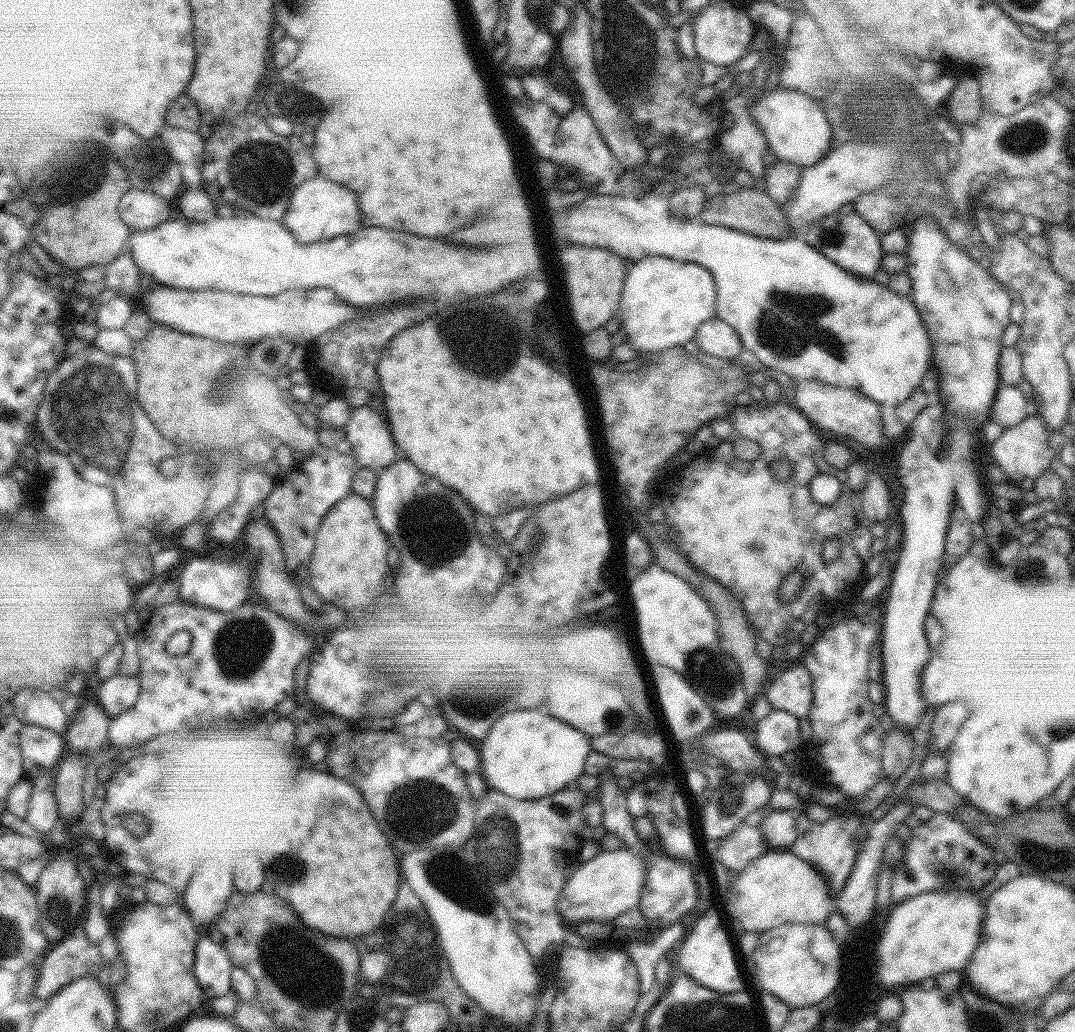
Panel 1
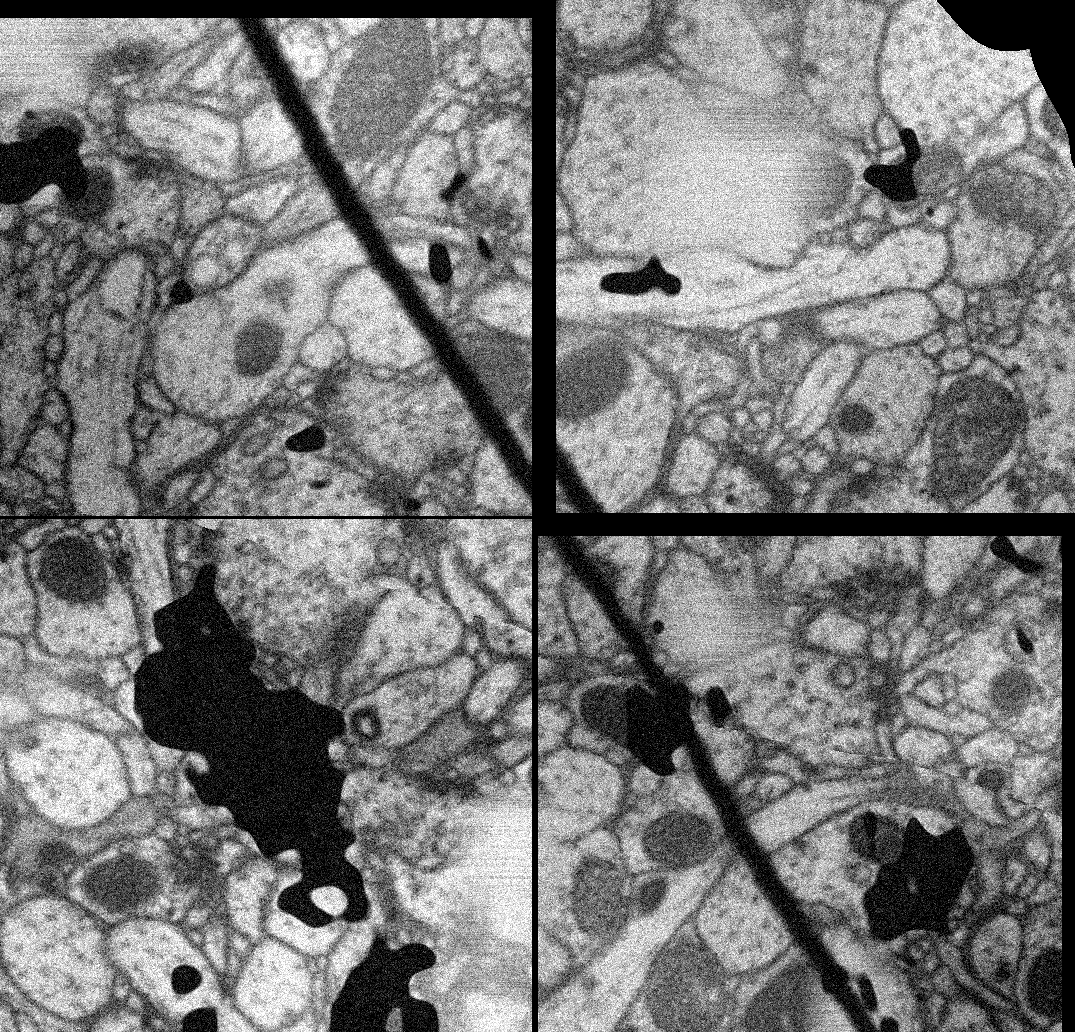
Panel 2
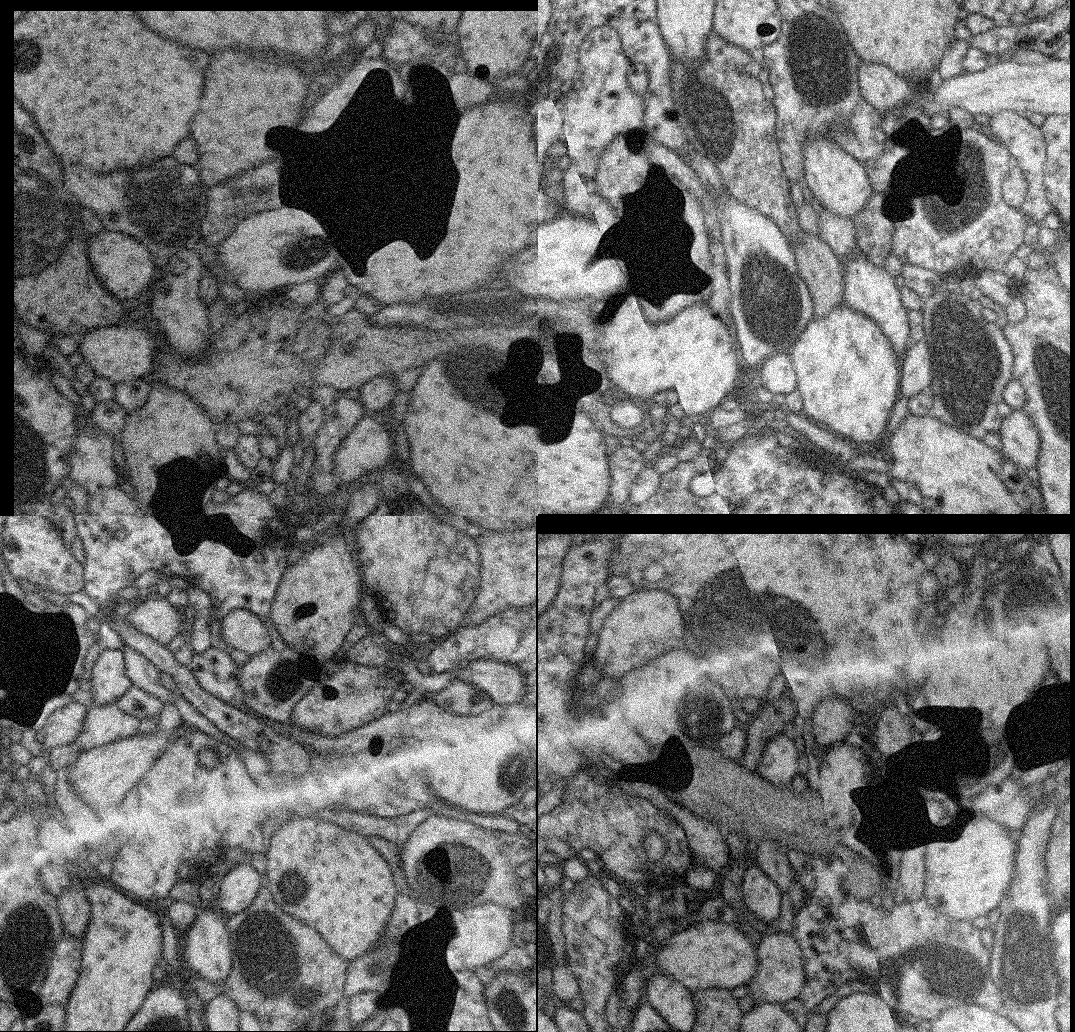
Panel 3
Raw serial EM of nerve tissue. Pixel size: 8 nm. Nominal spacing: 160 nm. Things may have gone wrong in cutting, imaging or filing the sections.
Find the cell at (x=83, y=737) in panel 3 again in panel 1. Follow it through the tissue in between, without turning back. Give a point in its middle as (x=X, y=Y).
(x=119, y=694)

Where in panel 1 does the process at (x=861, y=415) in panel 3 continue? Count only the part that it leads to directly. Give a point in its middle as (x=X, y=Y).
(x=842, y=341)

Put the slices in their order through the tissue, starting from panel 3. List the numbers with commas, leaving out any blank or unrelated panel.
3, 2, 1

